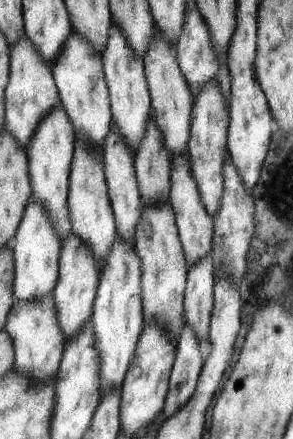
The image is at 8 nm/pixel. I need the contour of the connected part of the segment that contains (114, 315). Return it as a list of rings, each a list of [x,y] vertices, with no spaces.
[[[117,236],[103,266],[100,284],[97,286],[96,303],[93,305],[93,316],[89,322],[97,336],[97,348],[101,351],[102,394],[108,394],[108,390],[120,389],[123,384],[142,334],[145,314],[141,296],[141,256],[133,242]]]

